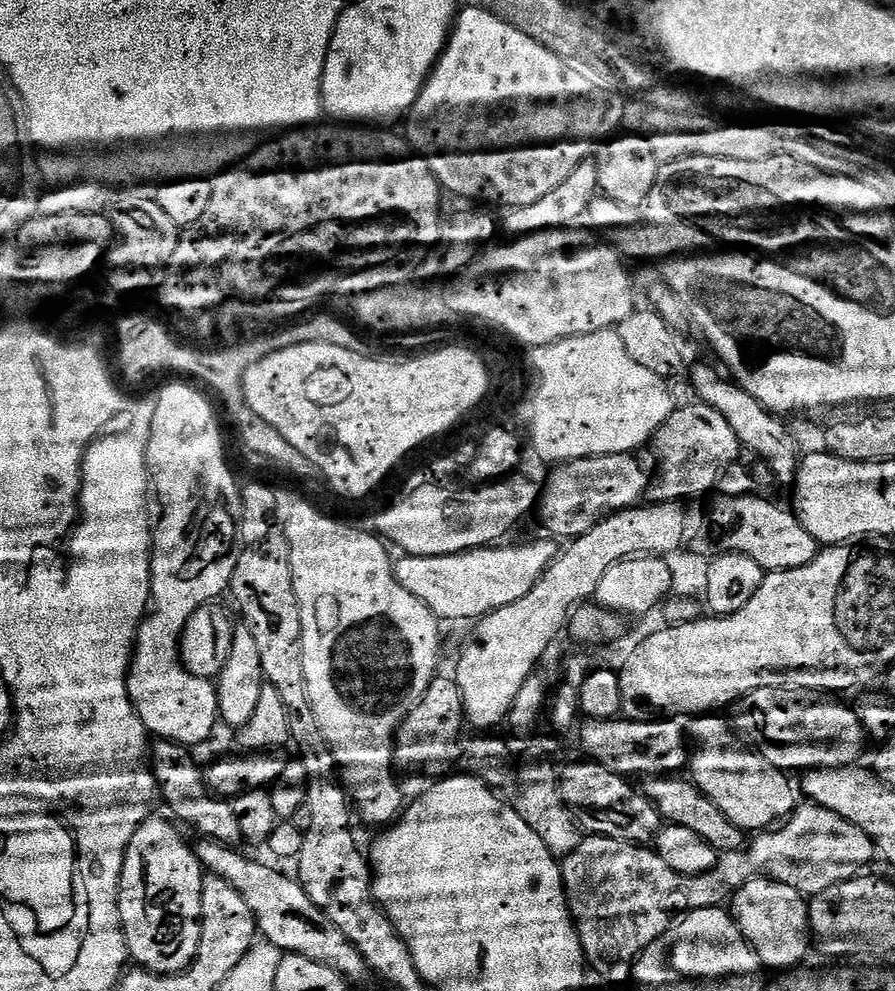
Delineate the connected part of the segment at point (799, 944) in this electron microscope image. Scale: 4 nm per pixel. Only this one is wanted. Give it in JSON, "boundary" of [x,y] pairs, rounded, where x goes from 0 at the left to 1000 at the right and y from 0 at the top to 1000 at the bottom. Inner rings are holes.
{"boundary":[[[846,886],[844,888],[839,888],[838,890],[834,890],[823,900],[818,901],[816,905],[816,913],[817,912],[818,916],[816,915],[816,923],[818,927],[821,928],[822,933],[827,935],[827,941],[834,947],[836,954],[842,958],[846,967],[849,968],[850,974],[853,974],[855,978],[872,977],[867,979],[879,979],[891,976],[904,968],[903,949],[905,950],[905,937],[903,935],[903,908],[892,898],[887,898],[887,894],[878,894],[868,888]]]}

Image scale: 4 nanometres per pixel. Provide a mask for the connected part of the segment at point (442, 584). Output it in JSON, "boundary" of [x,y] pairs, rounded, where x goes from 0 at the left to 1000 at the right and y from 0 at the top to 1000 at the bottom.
{"boundary":[[[617,543],[608,544],[612,545],[599,545],[596,549],[568,549],[569,547],[563,547],[558,551],[526,553],[524,557],[513,557],[506,561],[458,561],[451,559],[446,562],[448,565],[444,564],[441,566],[442,582],[449,587],[449,591],[454,591],[454,595],[458,595],[458,599],[463,599],[463,603],[467,603],[467,607],[475,609],[485,619],[488,626],[493,628],[499,628],[499,626],[527,626],[526,628],[532,628],[542,622],[546,622],[552,616],[561,616],[561,612],[570,612],[570,607],[579,607],[579,603],[583,603],[587,599],[592,599],[592,595],[597,595],[597,591],[608,581],[611,573],[621,566],[623,560],[622,546]]]}

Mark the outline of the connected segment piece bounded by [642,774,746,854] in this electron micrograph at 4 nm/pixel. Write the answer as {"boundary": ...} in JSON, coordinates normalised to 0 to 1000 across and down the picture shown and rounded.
{"boundary":[[[760,781],[730,783],[721,786],[718,791],[720,803],[726,805],[726,809],[746,831],[766,834],[766,838],[775,838],[780,846],[784,846],[804,862],[822,860],[831,855],[834,851],[831,837],[820,834],[820,829],[816,829],[816,825],[811,825],[811,821],[807,821],[807,817],[802,817],[802,813],[798,813],[798,809],[793,809],[793,805],[789,805],[789,801],[784,801],[784,797],[773,790],[772,786]]]}

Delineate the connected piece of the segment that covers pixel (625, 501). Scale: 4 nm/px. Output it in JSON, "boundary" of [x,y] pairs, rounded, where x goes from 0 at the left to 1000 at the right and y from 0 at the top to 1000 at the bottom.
{"boundary":[[[696,456],[620,469],[601,501],[601,518],[612,536],[609,538],[621,543],[642,543],[655,539],[655,535],[664,535],[676,521],[712,512],[721,504],[722,484],[720,488],[720,472],[711,462],[707,457]]]}

